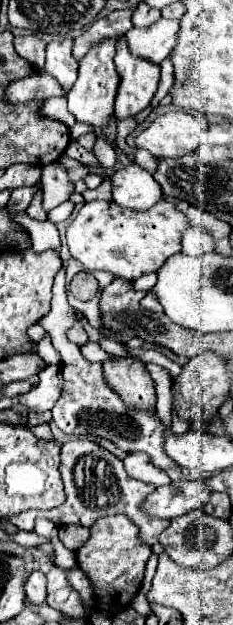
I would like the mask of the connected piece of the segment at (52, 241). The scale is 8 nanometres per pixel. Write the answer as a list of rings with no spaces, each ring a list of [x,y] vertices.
[[[16,215],[16,221],[18,223],[24,223],[24,227],[30,231],[30,237],[32,237],[32,247],[36,251],[48,251],[48,249],[54,249],[60,253],[60,237],[58,237],[58,229],[52,221],[36,221],[36,219],[30,219],[26,215]]]

